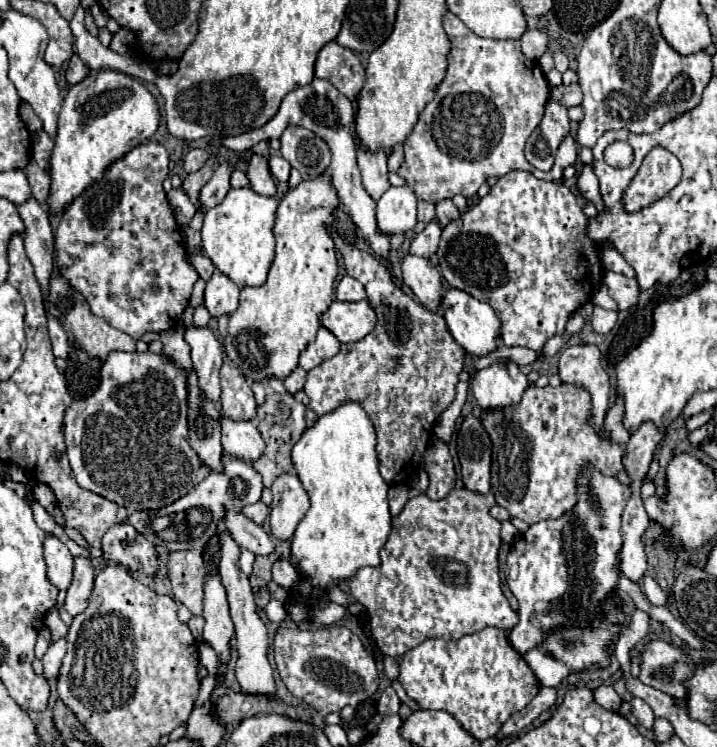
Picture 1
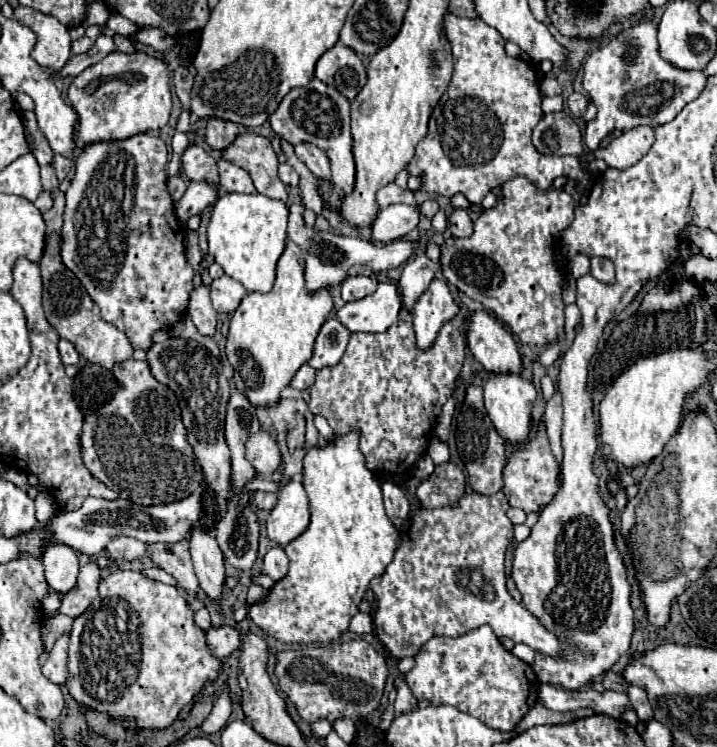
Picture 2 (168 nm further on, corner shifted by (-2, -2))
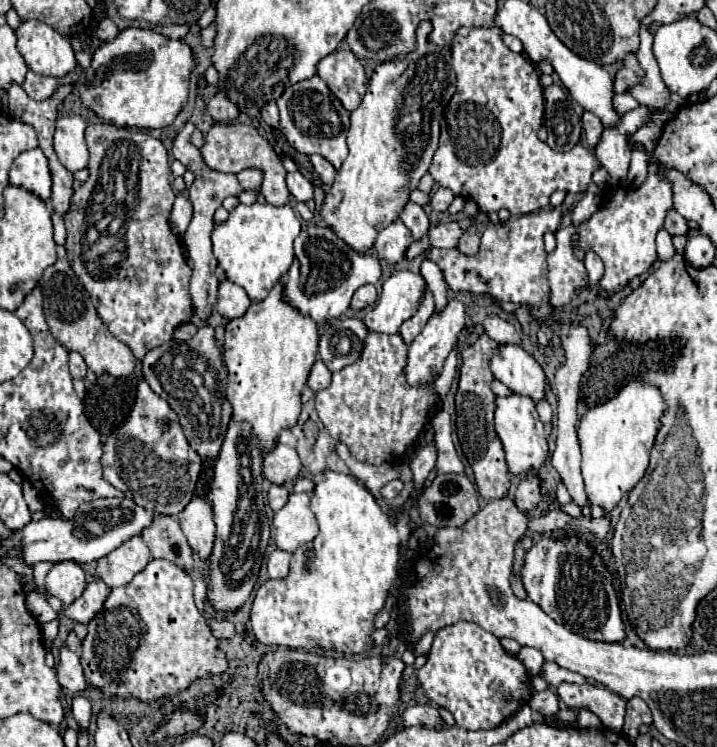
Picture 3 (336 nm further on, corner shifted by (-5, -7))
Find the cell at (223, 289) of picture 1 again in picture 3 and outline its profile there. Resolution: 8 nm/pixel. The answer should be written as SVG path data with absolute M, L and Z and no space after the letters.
M223 280L219 284L219 294L217 294L215 308L223 318L227 318L227 320L241 318L249 310L249 306L251 306L251 300L241 286L237 286L229 280Z

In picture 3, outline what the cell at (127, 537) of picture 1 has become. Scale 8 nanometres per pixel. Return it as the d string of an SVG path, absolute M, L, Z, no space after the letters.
M133 536L125 540L117 550L97 560L97 574L109 586L125 586L133 580L137 572L141 572L151 560L149 548L141 536Z

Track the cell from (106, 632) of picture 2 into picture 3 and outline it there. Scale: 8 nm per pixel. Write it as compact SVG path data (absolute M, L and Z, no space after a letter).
M151 560L129 584L113 588L101 612L87 628L89 634L83 640L81 666L85 678L109 696L137 696L153 702L159 696L185 690L193 680L205 674L221 674L227 670L227 658L193 602L193 578L169 560Z

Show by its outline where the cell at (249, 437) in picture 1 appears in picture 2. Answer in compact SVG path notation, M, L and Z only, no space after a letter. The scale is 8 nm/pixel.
M262 429L258 433L252 433L246 439L246 459L252 463L252 467L260 475L276 473L282 463L276 441Z

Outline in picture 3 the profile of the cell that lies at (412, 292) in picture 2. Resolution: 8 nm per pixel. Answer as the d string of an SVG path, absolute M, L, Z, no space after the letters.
M427 290L427 292L425 292L425 302L421 304L421 310L419 310L413 318L405 320L405 322L399 326L399 336L405 340L405 344L411 344L413 338L421 332L421 328L427 324L429 316L433 314L433 308L435 308L435 304L433 304L433 294Z

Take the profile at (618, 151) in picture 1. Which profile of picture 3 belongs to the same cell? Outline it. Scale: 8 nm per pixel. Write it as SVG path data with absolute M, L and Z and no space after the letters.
M461 28L455 34L451 56L453 70L457 74L457 92L447 106L439 148L429 168L429 174L435 178L435 182L439 186L451 188L465 200L473 200L481 212L499 212L501 208L507 208L513 216L549 208L549 196L555 190L569 194L585 192L593 172L601 164L597 162L595 154L581 144L577 144L571 154L559 154L537 138L545 100L535 64L523 54L511 52L503 44L499 28Z

